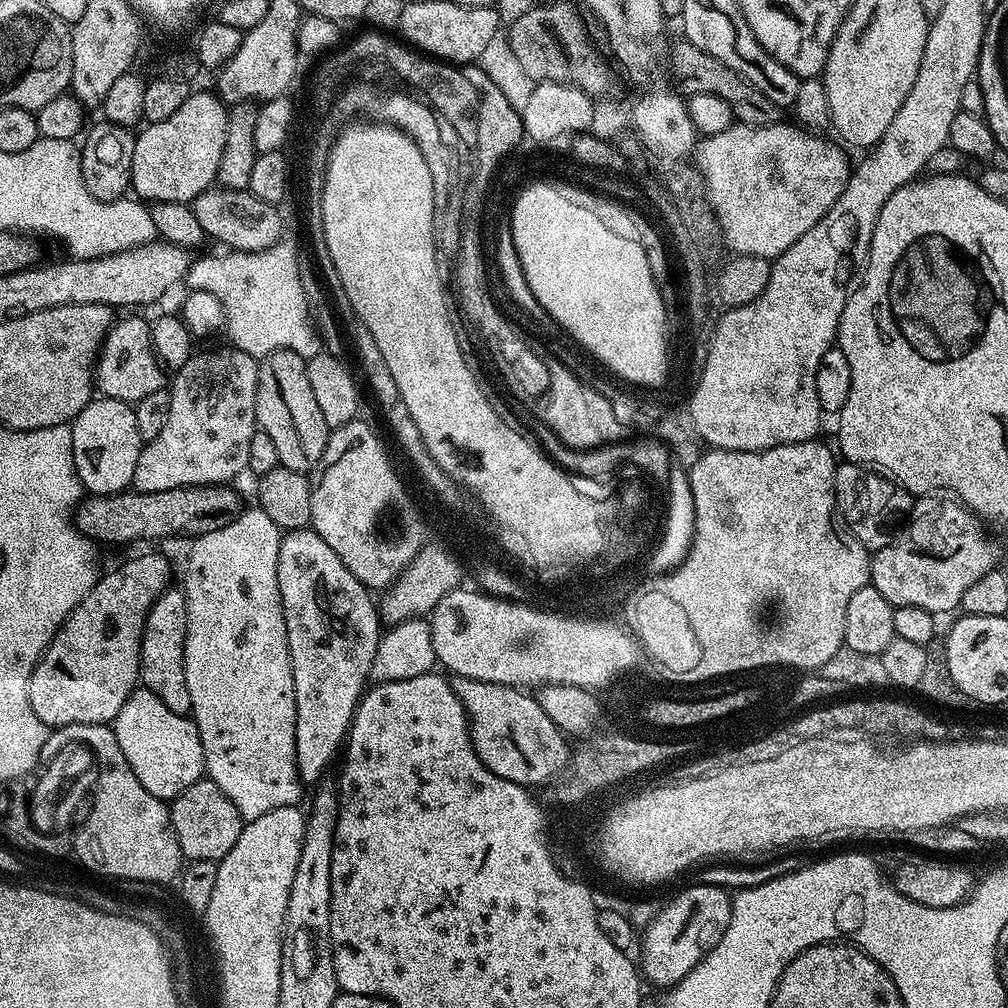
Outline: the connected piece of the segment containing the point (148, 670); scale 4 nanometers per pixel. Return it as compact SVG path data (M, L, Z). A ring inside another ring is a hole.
M169 586L154 602L144 623L144 636L140 640L140 680L174 714L188 716L192 711L190 689L186 687L184 647L188 633L188 606L183 587Z

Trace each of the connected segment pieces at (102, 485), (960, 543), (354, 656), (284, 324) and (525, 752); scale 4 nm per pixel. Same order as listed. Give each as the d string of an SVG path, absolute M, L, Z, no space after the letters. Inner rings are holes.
M93 398L71 421L70 427L76 473L89 493L114 496L133 487L142 447L133 405L121 400Z
M932 494L919 497L913 503L911 517L903 529L902 535L893 540L890 546L878 550L871 557L871 587L876 588L878 594L882 594L882 598L886 598L886 602L890 602L897 608L910 606L933 614L952 612L963 605L966 590L970 590L970 586L974 586L974 582L978 582L978 578L982 578L997 567L996 548L976 529L977 521L956 502L942 505L940 517L936 520L936 499L937 497Z
M292 530L281 539L280 553L278 554L278 586L282 594L282 606L284 607L284 617L286 618L286 638L288 639L288 649L290 650L290 658L292 659L292 673L294 674L294 694L296 695L296 765L300 771L300 779L305 785L316 783L316 785L319 785L321 783L319 780L323 778L324 771L328 768L328 763L336 755L337 759L345 747L348 738L348 729L352 727L352 715L356 712L356 706L359 704L361 696L366 691L366 685L369 683L374 654L378 654L380 646L382 617L378 611L377 601L375 599L372 601L373 593L365 588L362 582L358 582L358 578L354 578L354 574L350 574L350 570L346 570L342 558L338 558L338 554L334 554L334 550L330 550L330 546L326 546L326 542L322 542L320 535L311 530Z
M281 240L276 243L272 249L260 252L234 252L227 251L221 252L218 256L206 256L200 259L198 262L193 261L190 266L188 274L189 281L192 280L191 287L195 291L208 292L214 294L220 301L223 302L225 311L225 327L224 332L228 334L229 340L227 340L233 347L242 350L244 353L248 353L256 359L263 359L271 356L274 352L278 352L282 349L291 350L303 357L305 360L314 359L321 353L322 341L320 335L317 332L316 326L312 324L312 316L308 308L308 298L304 290L304 284L302 282L302 274L300 272L300 262L298 260L298 254L294 247L290 246L286 240Z
M477 680L455 681L458 698L467 708L469 717L474 721L474 743L480 760L493 772L515 784L533 786L552 780L568 764L568 744L570 740L562 728L551 720L551 716L542 710L535 695L518 688L507 688L505 684L487 684Z

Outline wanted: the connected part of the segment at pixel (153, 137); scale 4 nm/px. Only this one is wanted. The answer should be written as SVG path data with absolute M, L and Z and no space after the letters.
M193 91L170 118L139 129L130 188L141 201L188 204L217 183L218 162L222 162L222 146L226 146L228 113L225 105L209 92Z

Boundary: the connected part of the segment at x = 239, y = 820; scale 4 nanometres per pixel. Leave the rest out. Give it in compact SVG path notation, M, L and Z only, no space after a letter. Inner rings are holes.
M201 778L194 782L182 794L178 794L170 804L172 817L172 829L178 838L181 857L189 861L215 860L219 862L223 856L234 850L234 842L238 842L238 834L242 834L245 826L243 814L218 790L218 786L212 780Z

